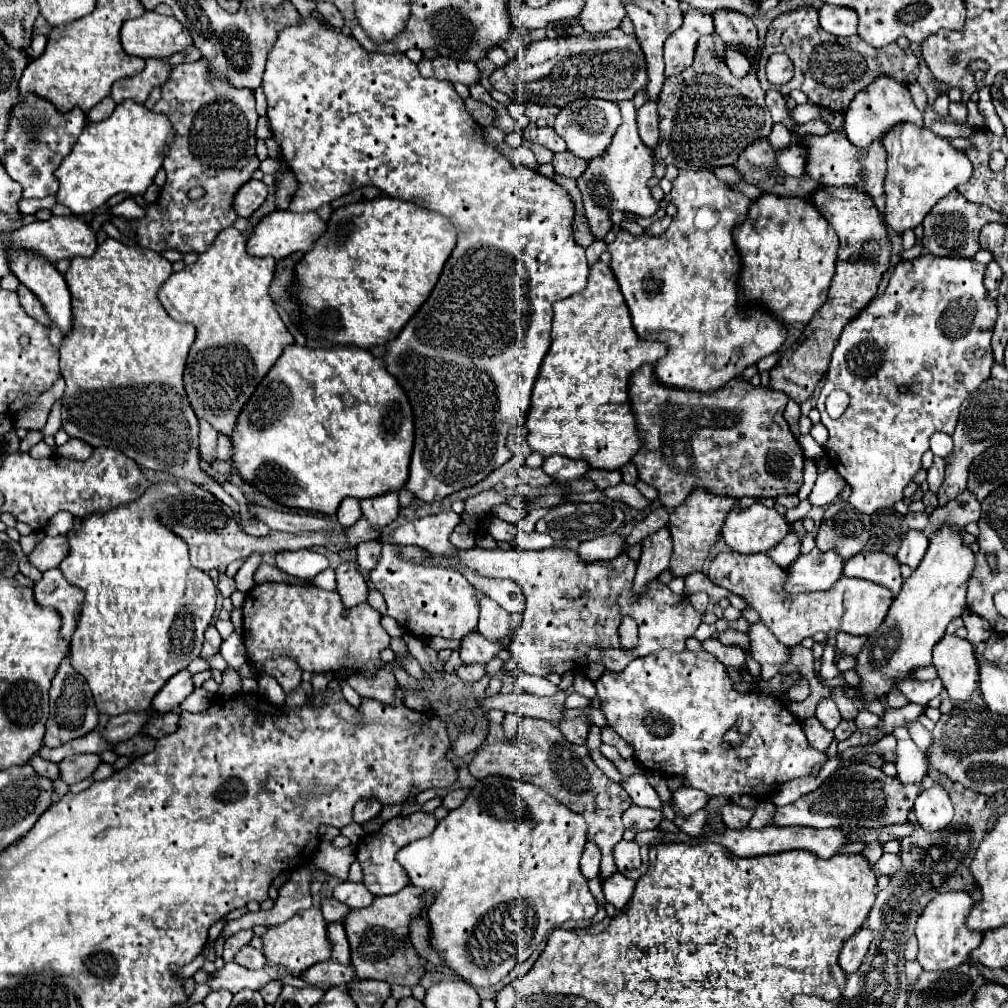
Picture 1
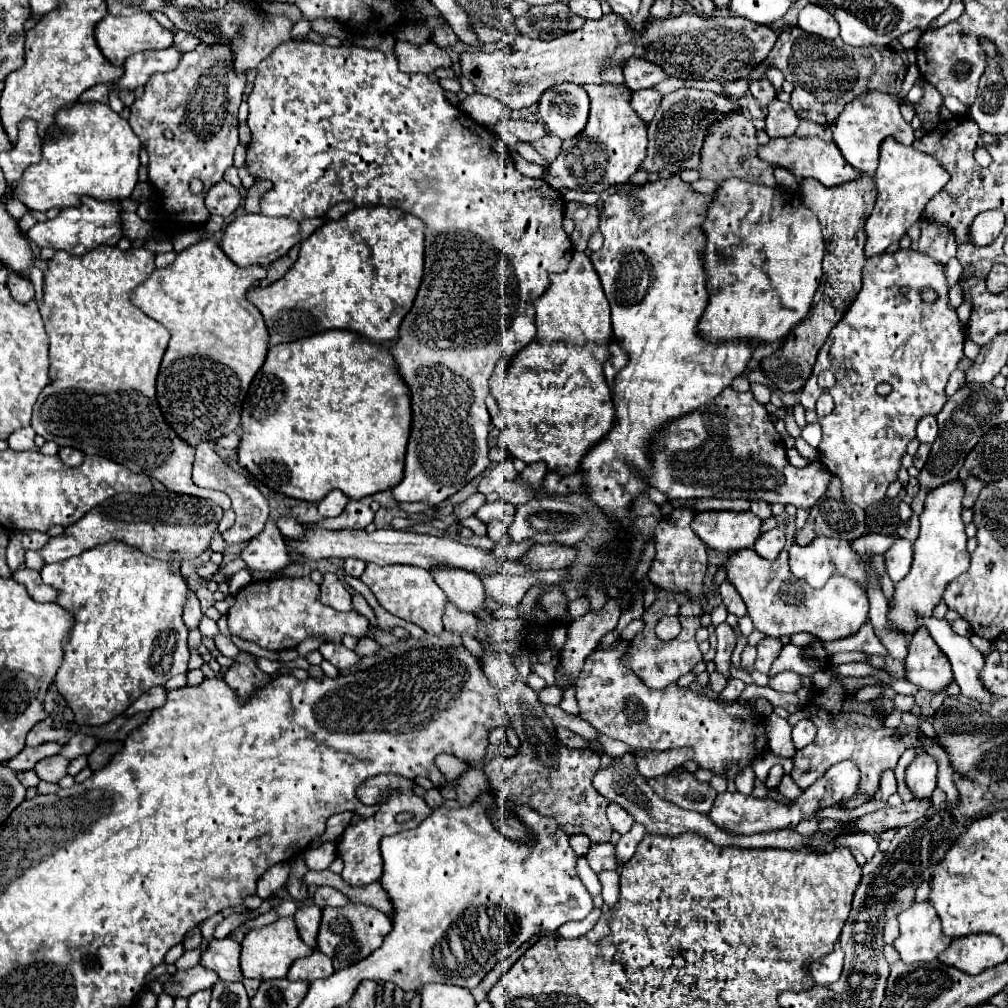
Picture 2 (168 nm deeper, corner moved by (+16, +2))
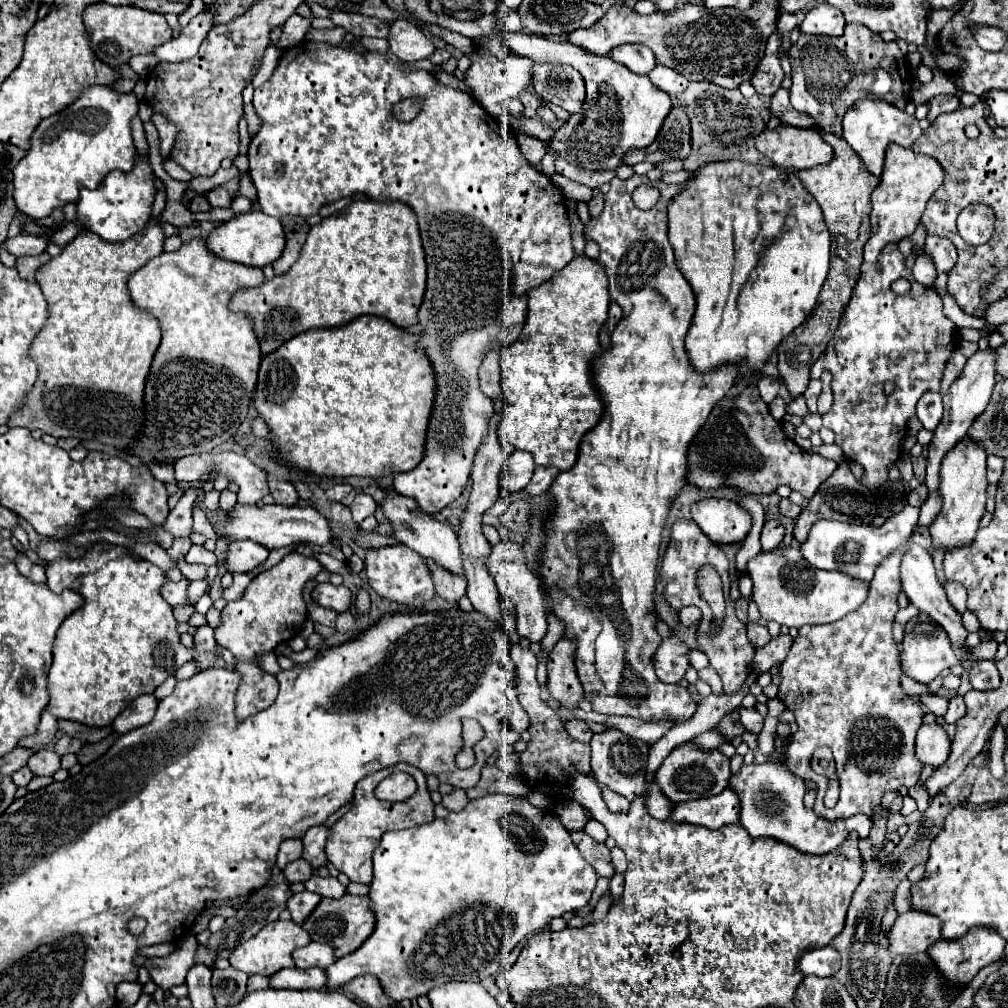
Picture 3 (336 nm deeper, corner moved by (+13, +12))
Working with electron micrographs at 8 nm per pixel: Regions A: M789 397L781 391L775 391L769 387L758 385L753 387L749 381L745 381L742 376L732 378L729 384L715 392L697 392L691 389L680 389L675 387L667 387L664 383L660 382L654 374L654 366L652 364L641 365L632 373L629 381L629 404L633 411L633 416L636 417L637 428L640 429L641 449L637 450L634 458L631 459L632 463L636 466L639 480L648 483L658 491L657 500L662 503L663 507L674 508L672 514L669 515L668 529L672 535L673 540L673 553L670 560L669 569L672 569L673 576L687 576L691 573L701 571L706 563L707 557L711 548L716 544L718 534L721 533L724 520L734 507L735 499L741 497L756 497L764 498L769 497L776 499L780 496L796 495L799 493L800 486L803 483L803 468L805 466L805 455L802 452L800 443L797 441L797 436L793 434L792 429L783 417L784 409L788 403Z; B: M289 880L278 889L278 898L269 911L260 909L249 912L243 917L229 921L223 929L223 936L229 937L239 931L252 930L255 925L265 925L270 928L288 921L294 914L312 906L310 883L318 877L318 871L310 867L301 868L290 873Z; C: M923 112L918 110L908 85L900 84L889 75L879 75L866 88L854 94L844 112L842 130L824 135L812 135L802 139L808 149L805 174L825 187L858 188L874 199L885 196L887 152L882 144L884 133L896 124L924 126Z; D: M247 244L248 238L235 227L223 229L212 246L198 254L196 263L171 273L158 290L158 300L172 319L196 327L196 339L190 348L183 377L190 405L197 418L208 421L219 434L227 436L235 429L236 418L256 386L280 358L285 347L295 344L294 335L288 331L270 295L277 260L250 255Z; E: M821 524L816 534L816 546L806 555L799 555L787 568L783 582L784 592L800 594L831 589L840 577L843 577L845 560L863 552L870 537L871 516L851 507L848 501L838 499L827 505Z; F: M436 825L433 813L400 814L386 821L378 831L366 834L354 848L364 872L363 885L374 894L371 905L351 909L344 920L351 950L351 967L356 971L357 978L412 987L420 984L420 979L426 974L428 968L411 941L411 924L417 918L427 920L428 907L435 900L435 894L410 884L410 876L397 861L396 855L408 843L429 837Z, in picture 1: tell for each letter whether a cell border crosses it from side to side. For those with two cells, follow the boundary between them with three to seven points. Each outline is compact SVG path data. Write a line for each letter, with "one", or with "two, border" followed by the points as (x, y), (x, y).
A: two, border (734, 500), (730, 496), (715, 495), (711, 491), (697, 487), (674, 508)
B: one
C: two, border (842, 129), (847, 138), (858, 147), (866, 147), (876, 139), (881, 139)
D: one
E: two, border (815, 547), (823, 551), (834, 550), (845, 559)
F: two, border (409, 884), (392, 894), (374, 896)

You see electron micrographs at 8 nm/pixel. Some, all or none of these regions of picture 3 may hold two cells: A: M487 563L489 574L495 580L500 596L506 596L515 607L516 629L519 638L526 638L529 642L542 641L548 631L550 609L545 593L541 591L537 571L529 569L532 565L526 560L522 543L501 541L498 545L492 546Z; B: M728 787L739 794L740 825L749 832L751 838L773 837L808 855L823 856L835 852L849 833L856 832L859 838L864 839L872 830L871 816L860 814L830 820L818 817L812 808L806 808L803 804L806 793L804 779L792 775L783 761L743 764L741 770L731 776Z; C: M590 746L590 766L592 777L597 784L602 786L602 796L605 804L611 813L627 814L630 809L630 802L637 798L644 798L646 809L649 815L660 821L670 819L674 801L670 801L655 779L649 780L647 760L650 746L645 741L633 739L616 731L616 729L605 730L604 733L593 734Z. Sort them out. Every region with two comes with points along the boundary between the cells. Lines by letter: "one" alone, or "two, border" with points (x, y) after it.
A: one
B: one
C: two, border (602, 786), (604, 785), (622, 794), (630, 801)

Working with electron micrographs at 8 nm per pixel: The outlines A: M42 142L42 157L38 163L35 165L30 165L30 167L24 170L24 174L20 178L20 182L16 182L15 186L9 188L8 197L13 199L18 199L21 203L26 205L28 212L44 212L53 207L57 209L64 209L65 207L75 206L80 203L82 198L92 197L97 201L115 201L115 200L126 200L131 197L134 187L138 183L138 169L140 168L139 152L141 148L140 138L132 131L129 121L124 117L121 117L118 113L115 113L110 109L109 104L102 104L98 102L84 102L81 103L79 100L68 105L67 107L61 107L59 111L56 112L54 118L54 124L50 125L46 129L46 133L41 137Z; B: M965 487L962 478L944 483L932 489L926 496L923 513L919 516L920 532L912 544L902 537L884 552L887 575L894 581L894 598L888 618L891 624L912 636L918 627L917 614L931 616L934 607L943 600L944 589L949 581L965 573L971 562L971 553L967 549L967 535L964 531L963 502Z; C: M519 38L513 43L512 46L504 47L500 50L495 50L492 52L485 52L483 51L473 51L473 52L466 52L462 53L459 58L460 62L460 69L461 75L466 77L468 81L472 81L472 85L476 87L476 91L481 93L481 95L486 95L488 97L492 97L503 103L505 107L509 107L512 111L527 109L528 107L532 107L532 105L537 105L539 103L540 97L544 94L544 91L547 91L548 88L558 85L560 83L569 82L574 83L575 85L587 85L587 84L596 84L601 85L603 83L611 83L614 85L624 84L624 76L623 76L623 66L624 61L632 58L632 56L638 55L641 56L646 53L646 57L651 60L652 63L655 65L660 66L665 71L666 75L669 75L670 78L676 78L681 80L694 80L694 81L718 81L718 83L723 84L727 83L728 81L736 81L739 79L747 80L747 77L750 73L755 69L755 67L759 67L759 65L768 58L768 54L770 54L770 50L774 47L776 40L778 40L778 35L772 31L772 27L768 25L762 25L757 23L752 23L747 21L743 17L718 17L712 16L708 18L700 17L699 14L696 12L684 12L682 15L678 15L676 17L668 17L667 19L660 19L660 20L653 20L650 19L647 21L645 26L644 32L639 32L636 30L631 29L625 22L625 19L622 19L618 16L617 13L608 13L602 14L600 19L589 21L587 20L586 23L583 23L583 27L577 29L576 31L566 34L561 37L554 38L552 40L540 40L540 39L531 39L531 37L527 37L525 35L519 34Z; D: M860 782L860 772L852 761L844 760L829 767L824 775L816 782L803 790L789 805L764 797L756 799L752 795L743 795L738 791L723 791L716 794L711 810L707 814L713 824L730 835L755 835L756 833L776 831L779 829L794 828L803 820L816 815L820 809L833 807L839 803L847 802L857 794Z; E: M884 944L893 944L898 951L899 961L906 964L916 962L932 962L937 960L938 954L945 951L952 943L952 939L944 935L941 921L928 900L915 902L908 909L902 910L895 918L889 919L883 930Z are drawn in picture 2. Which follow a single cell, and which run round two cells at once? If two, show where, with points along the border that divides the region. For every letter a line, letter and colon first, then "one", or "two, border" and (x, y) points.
A: one
B: two, border (913, 544), (910, 568), (901, 579), (895, 582)
C: one
D: one
E: two, border (896, 917), (899, 933), (894, 939), (893, 944)

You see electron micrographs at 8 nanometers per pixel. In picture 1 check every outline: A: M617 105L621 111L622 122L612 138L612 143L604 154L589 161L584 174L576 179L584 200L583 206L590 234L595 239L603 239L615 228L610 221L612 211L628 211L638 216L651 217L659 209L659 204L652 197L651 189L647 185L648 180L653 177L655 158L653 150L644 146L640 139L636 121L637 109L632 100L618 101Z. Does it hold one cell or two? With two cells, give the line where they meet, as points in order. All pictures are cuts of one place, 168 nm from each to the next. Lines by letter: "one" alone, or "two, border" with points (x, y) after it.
A: one

